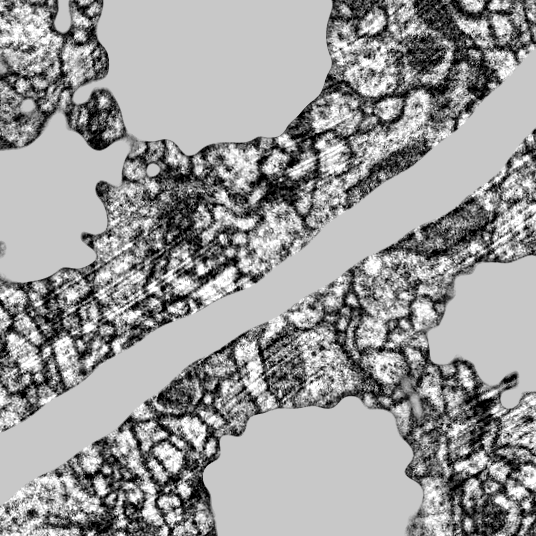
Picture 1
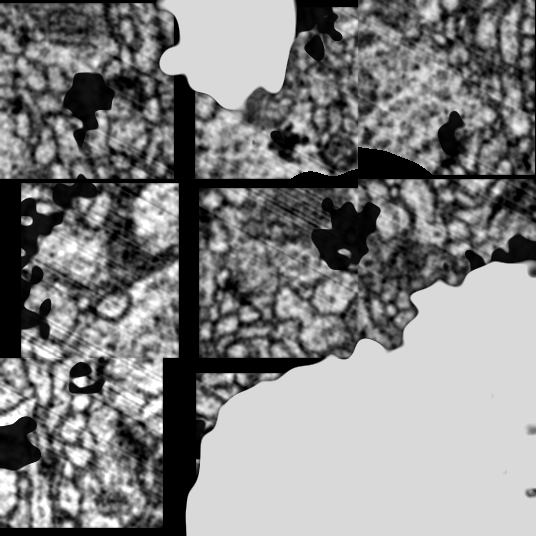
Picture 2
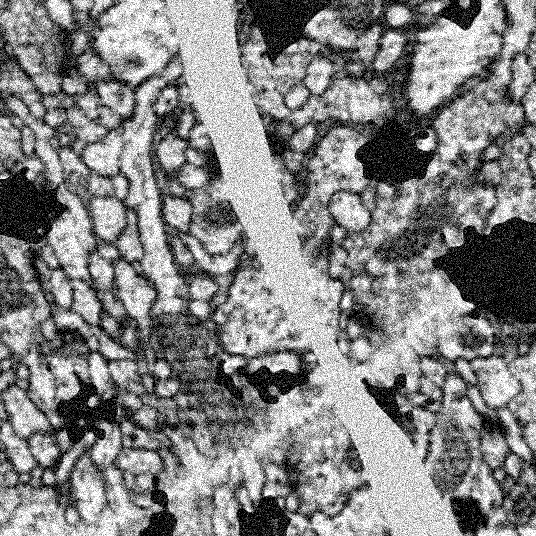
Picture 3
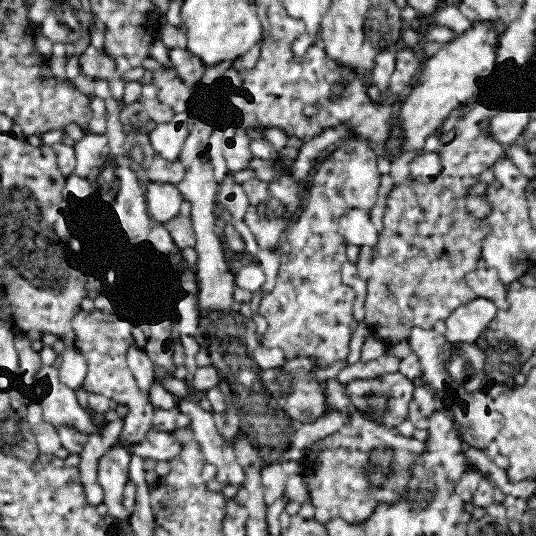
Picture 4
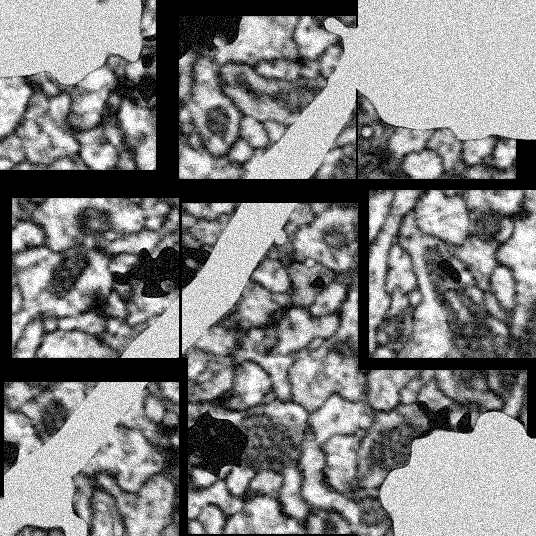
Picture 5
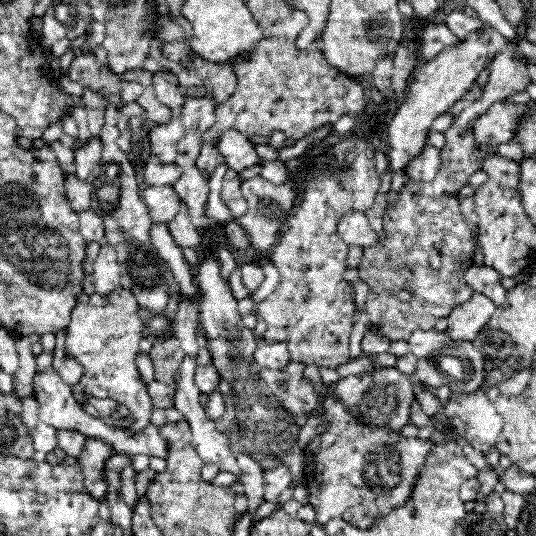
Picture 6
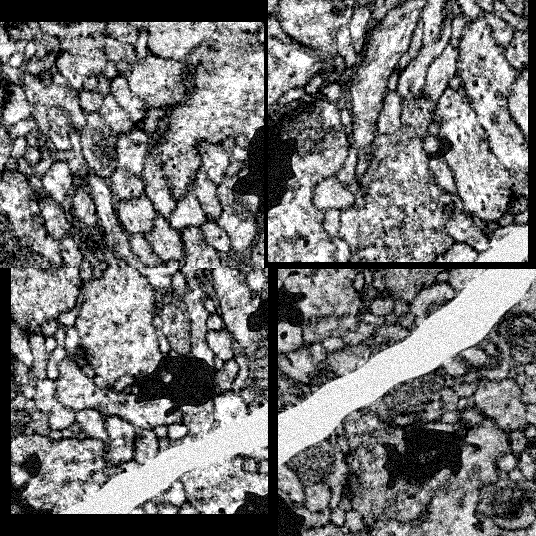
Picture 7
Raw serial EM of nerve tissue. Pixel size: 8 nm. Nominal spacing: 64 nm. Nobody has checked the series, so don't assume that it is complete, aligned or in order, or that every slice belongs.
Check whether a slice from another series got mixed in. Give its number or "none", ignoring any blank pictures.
5

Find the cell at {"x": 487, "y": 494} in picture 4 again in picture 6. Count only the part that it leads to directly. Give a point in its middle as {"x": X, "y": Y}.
{"x": 487, "y": 478}

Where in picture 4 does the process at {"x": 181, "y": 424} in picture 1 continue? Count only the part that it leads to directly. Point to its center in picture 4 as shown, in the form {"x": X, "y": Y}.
{"x": 158, "y": 446}

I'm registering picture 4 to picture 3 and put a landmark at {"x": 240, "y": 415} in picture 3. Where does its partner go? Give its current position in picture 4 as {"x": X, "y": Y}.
{"x": 272, "y": 410}

